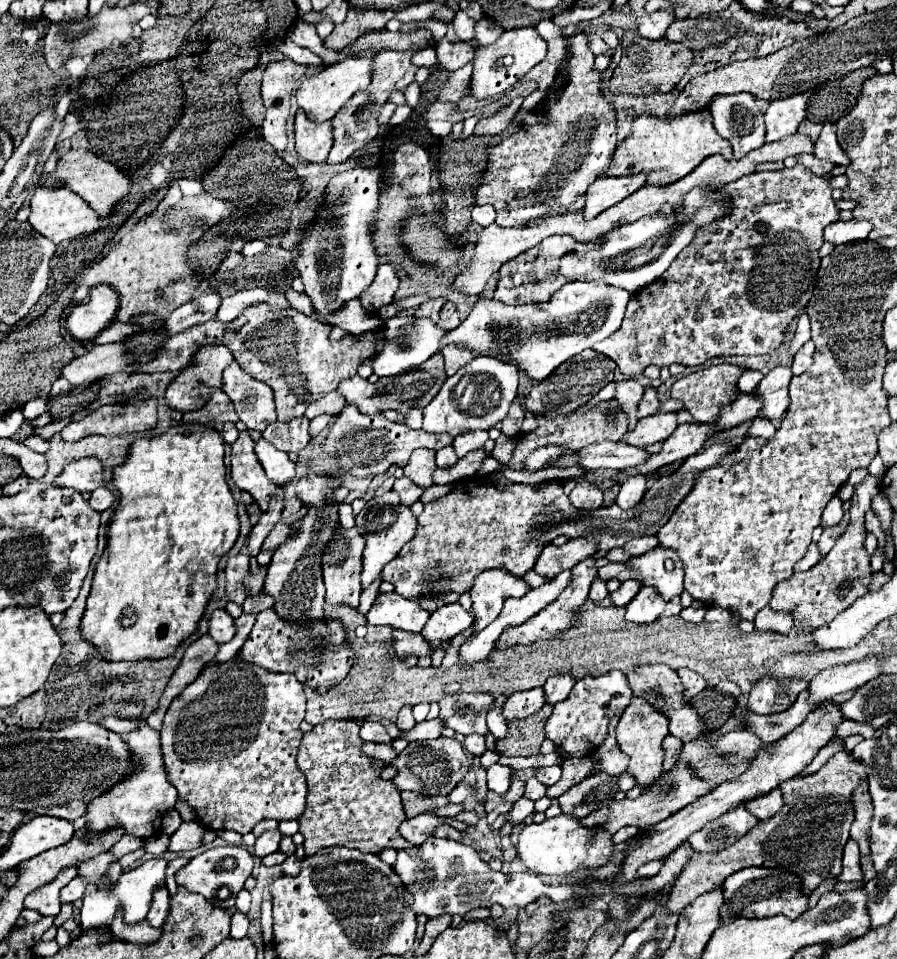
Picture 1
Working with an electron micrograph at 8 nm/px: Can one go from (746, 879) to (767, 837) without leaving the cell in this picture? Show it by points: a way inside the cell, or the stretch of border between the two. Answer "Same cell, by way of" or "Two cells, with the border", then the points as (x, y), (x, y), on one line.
Two cells, with the border (722, 887), (723, 882), (729, 876), (743, 870), (743, 868), (776, 868), (796, 874), (801, 881), (802, 893), (808, 897)

